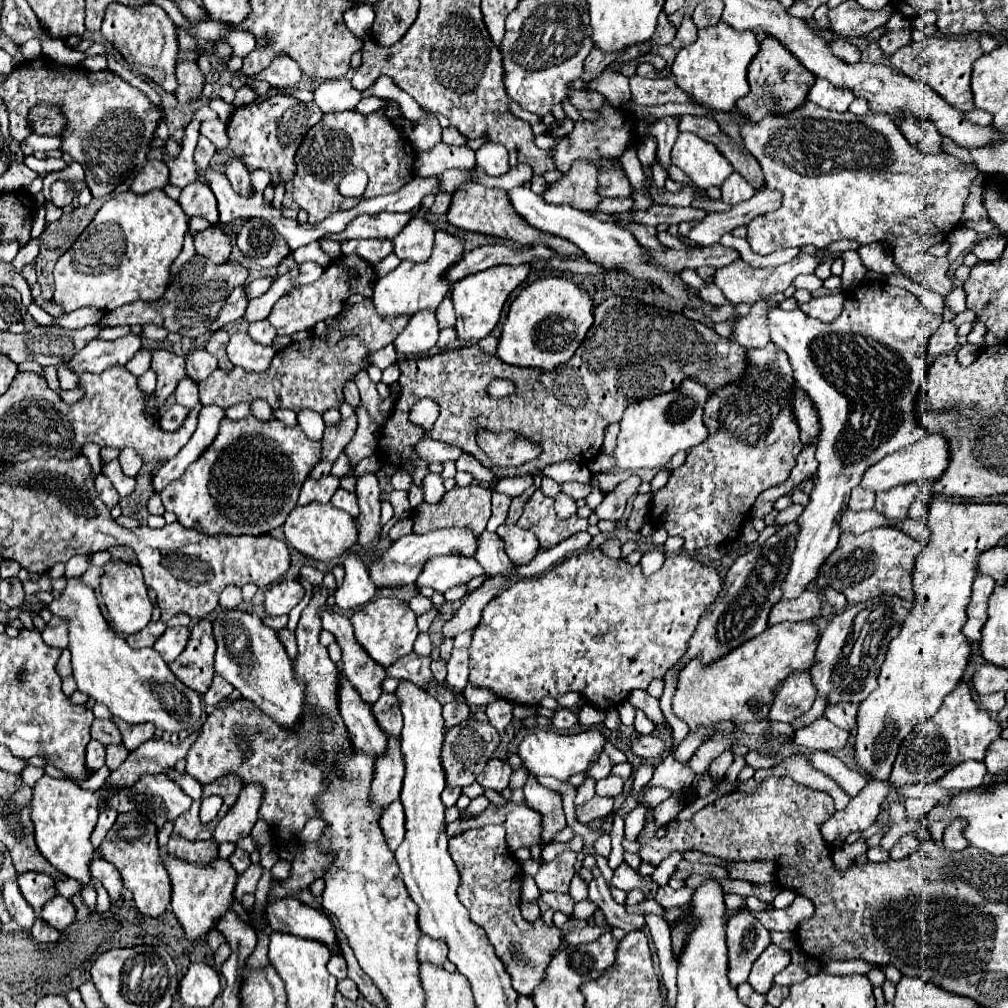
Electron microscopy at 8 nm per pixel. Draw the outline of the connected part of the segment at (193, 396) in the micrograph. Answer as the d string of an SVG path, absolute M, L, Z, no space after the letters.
M185 375L185 377L177 383L175 397L177 397L177 403L179 403L179 405L185 405L187 409L193 409L193 405L199 403L199 397L197 397L197 383L195 383L191 377Z

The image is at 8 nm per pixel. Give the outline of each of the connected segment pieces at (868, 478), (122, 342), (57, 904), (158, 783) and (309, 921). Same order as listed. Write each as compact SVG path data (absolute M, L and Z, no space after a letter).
M933 433L933 435L927 435L921 441L917 441L915 445L909 445L897 453L887 455L877 465L871 465L871 469L865 471L861 485L865 485L867 489L873 489L873 491L885 491L895 485L909 483L909 481L913 481L913 483L935 481L943 475L947 465L949 465L949 441L941 433Z
M133 333L115 341L93 339L89 345L85 345L85 349L73 355L67 367L77 375L85 371L101 373L115 365L123 367L139 349L141 349L141 335L133 335Z
M57 893L57 897L49 899L49 905L43 905L41 917L45 923L53 925L55 929L65 931L75 919L75 907L69 899L65 899L63 895Z
M157 773L157 775L141 775L137 779L135 785L131 787L125 787L125 789L117 789L113 793L113 797L109 797L105 801L109 807L113 807L115 811L119 813L125 813L125 811L139 811L141 815L145 815L149 821L153 821L159 829L163 827L163 823L169 819L169 821L175 821L183 811L187 811L191 807L191 797L187 797L181 787L171 781L165 773Z
M285 897L285 901L269 903L267 919L269 919L269 925L273 931L321 941L333 953L341 955L339 945L337 945L335 927L327 919L327 915L319 909L313 909L305 903L301 903L295 897Z

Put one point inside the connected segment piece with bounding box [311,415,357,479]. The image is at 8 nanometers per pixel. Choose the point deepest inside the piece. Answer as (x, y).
(335, 438)

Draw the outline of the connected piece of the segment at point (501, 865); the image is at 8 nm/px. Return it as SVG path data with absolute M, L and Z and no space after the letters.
M485 825L451 837L449 855L461 877L459 901L469 909L471 921L487 933L497 957L503 961L513 981L513 989L519 995L531 997L533 989L541 985L555 951L563 943L563 931L557 925L547 925L541 917L533 923L521 917L523 869L505 843L505 827Z

